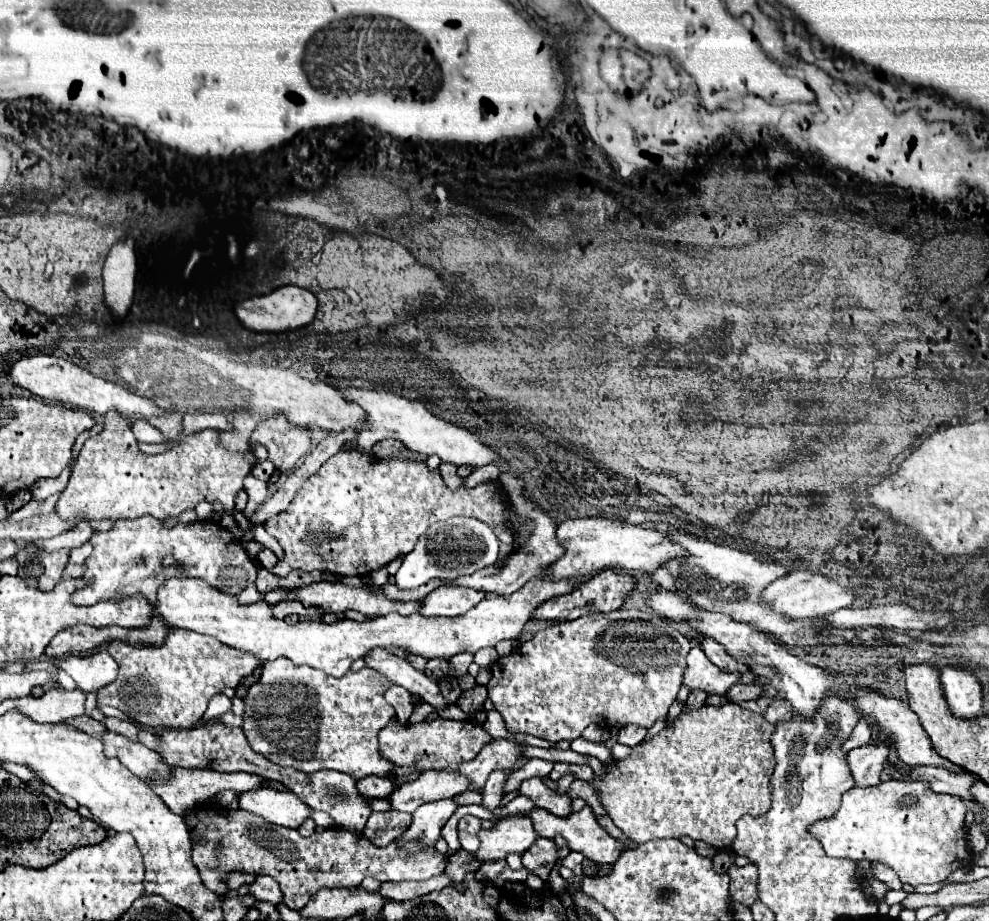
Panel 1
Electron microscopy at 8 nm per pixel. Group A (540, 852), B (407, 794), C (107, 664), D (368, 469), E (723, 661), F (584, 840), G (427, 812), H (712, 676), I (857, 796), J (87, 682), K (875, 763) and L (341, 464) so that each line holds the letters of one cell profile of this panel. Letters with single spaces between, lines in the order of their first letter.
A
B
C J
D L
E
F
G
H
I
K

